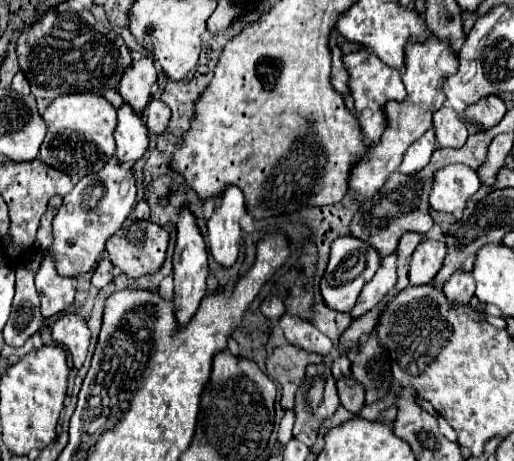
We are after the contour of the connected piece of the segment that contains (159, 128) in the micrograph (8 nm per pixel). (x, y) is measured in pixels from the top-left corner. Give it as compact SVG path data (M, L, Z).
M151 100L147 104L145 118L147 118L147 126L149 126L151 132L155 132L155 134L165 132L167 124L169 124L169 116L171 116L171 112L169 112L167 104L163 104L159 100Z

